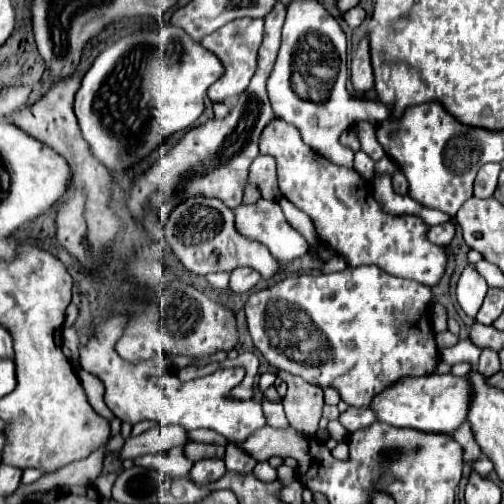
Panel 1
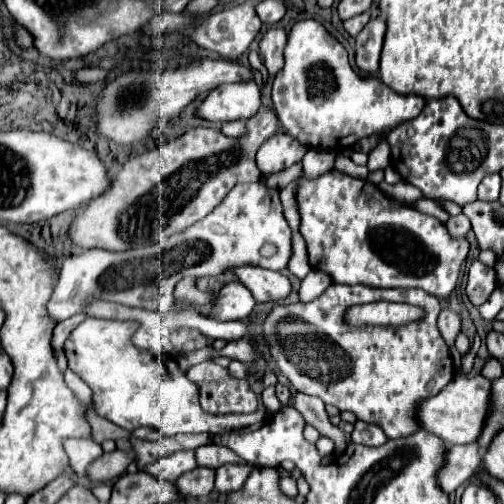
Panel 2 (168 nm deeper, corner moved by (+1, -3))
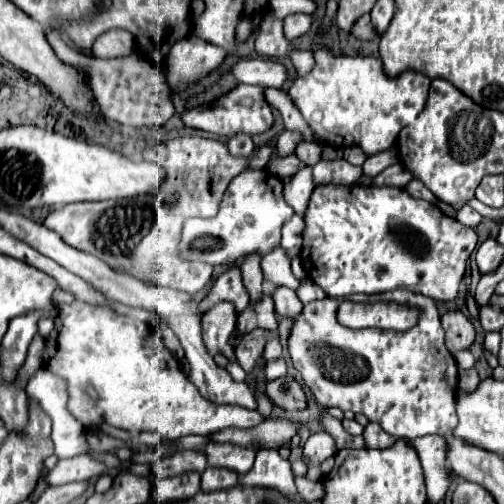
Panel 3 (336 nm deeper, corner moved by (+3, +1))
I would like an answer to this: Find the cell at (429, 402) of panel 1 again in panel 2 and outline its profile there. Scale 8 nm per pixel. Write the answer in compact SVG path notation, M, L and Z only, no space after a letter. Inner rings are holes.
M456 375L438 395L424 399L420 403L418 419L422 423L422 429L434 433L446 445L476 443L490 413L490 399L492 399L490 391L492 391L492 381L482 375L480 377Z

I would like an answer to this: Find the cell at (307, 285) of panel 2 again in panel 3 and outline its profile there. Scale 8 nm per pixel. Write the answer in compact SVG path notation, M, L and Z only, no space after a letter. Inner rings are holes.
M306 277L304 279L304 283L300 283L300 287L298 287L298 291L296 291L296 295L298 295L298 299L302 301L302 303L308 303L308 301L314 301L314 299L322 299L322 297L326 297L326 293L322 291L322 287L318 287L310 277Z

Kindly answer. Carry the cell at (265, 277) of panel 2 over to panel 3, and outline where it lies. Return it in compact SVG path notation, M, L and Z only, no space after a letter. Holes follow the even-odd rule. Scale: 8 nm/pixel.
M276 287L272 291L272 301L276 313L282 317L296 317L302 311L302 303L298 301L296 293L288 287Z

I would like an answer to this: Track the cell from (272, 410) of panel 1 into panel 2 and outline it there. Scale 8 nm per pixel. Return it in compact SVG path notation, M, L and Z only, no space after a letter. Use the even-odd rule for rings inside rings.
M272 385L272 387L266 387L264 389L264 393L262 393L262 399L264 399L264 405L266 405L266 409L268 411L272 411L272 413L276 413L278 409L280 409L280 403L278 403L278 397L276 397L276 387Z

